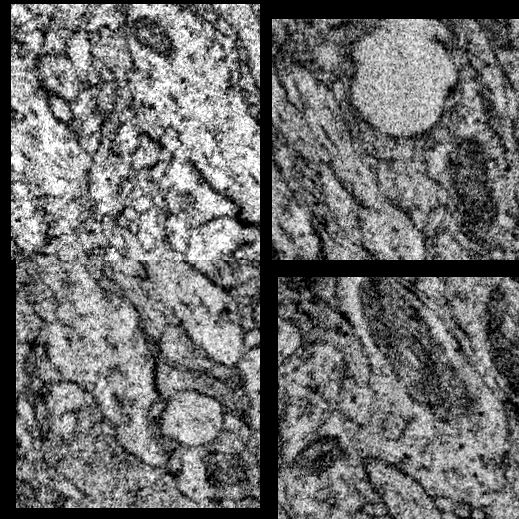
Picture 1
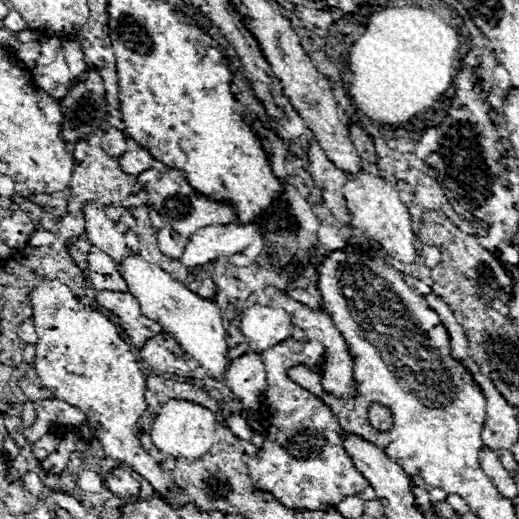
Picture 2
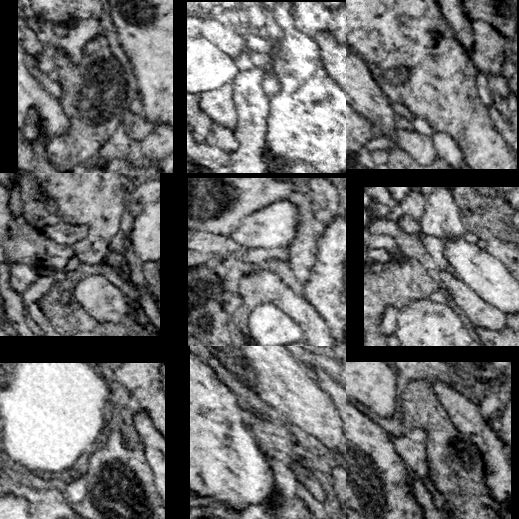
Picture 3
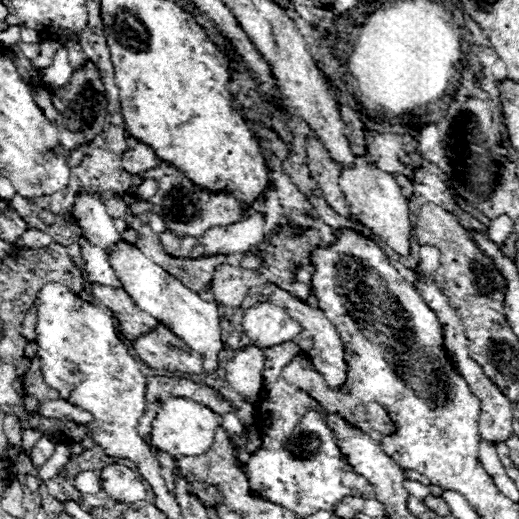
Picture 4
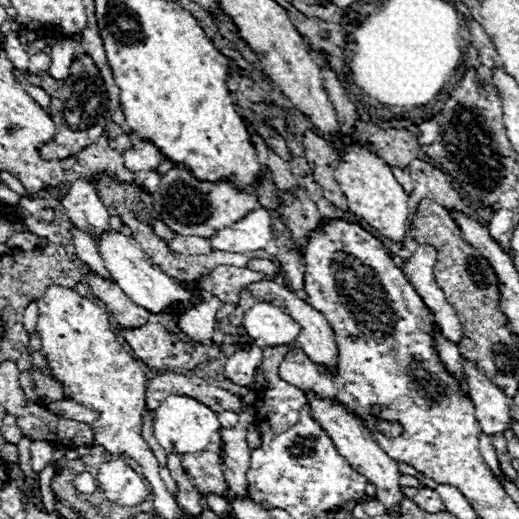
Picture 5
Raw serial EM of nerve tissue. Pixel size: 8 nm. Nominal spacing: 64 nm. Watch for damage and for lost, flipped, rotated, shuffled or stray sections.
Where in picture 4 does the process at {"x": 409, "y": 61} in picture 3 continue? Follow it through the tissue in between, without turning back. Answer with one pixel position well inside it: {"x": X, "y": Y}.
{"x": 393, "y": 347}

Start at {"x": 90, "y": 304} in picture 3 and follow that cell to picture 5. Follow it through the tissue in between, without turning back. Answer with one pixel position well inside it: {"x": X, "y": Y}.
{"x": 122, "y": 486}

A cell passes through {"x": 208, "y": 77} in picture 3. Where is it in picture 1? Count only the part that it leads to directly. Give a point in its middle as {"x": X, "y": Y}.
{"x": 192, "y": 420}

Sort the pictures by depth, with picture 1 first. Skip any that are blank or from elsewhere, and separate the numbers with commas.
1, 2, 4, 5, 3

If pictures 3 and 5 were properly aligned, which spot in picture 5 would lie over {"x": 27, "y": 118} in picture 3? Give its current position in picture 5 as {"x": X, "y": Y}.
{"x": 10, "y": 118}

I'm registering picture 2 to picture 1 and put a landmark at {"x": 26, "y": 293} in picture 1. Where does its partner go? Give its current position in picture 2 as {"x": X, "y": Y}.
{"x": 8, "y": 314}

